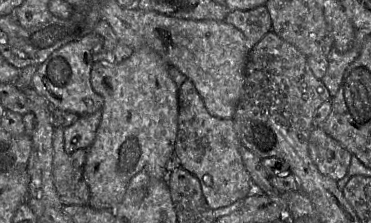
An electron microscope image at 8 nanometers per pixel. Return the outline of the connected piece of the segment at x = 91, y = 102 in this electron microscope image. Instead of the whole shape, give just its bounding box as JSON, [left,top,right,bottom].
[32,32,104,116]

